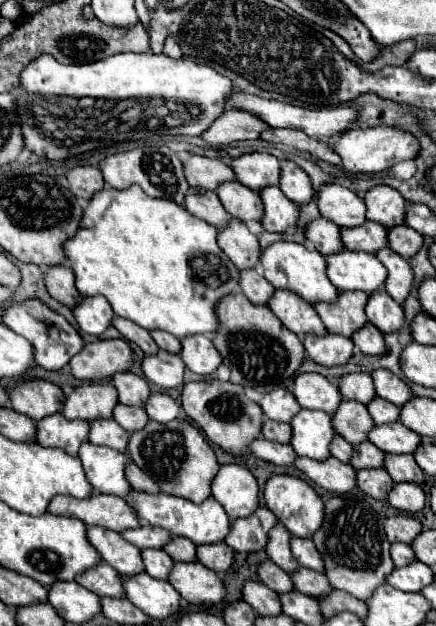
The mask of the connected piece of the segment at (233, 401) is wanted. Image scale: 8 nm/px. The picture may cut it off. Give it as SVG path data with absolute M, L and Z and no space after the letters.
M191 381L183 385L181 393L181 405L185 413L203 429L203 433L223 447L225 451L233 455L243 455L247 451L247 443L257 439L261 435L259 427L263 421L263 411L259 411L259 405L251 401L245 395L245 389L241 385L223 383L223 381Z

